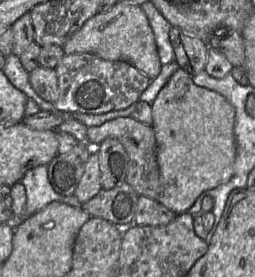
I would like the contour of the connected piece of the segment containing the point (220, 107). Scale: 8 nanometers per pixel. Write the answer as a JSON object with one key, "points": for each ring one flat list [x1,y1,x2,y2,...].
{"points":[[180,67,160,90,151,110,162,185,158,201,176,215,189,212,204,191,233,177,235,109,221,94,195,85,192,76]]}

